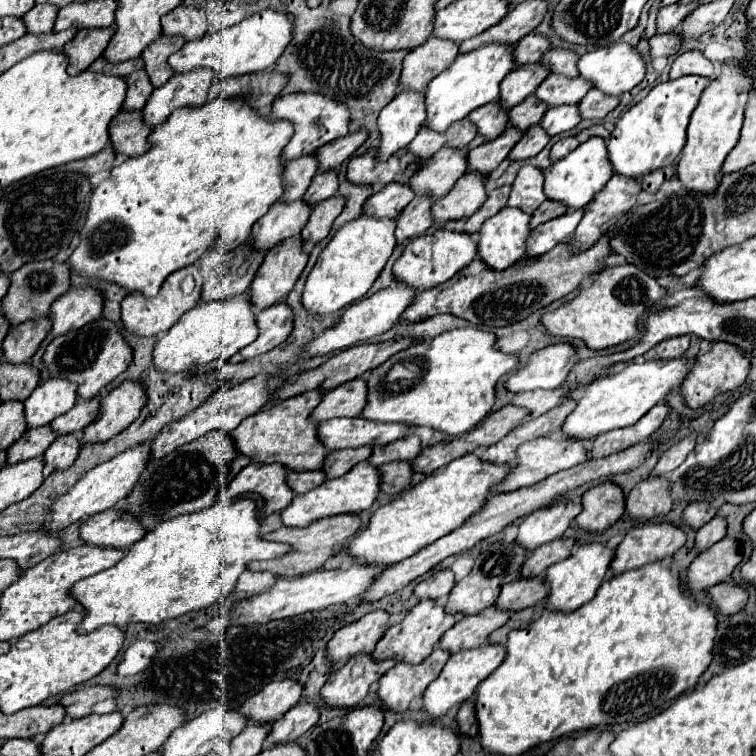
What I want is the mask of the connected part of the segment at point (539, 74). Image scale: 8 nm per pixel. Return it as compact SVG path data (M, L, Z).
M526 64L526 66L514 68L500 84L500 100L498 100L498 104L504 110L514 108L524 98L528 98L548 74L550 74L548 68L542 66L542 64Z

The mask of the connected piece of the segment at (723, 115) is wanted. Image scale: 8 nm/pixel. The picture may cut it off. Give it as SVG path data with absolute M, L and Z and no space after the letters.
M724 64L722 74L712 80L712 84L704 90L700 98L700 106L696 106L690 124L688 124L688 138L686 146L680 154L678 162L678 178L684 184L684 188L694 192L704 192L706 196L714 196L716 188L722 180L722 164L728 156L728 152L736 146L744 108L748 100L748 90L752 88L752 80L736 66Z

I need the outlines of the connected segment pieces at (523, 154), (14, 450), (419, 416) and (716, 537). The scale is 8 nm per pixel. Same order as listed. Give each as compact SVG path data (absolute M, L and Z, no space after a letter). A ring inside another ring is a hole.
M536 124L536 126L528 128L522 134L520 142L516 142L516 146L512 148L512 152L508 154L508 160L516 162L516 160L532 158L532 156L536 156L548 144L548 140L550 140L550 136L540 128L540 124Z
M50 426L28 428L24 432L24 436L8 448L6 464L14 466L14 464L24 462L24 460L40 458L46 452L46 448L54 442L54 438L56 438L56 434L50 430Z
M456 328L442 332L430 340L418 342L368 374L368 404L362 418L378 422L406 422L412 426L430 426L450 436L460 436L478 426L492 410L496 384L502 376L518 366L516 354L506 354L496 346L496 334L480 328Z
M716 516L716 518L712 518L708 524L704 524L704 526L696 532L696 544L694 544L694 548L696 548L698 552L702 552L702 550L710 548L712 544L720 542L724 536L726 536L726 520Z

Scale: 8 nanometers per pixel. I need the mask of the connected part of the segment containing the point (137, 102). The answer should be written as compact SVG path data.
M138 70L138 72L132 72L128 78L126 78L126 84L128 84L128 90L126 90L126 98L124 98L124 104L122 104L122 110L126 112L136 112L136 110L142 110L144 108L144 102L146 98L152 94L152 84L148 80L148 74L144 70Z

